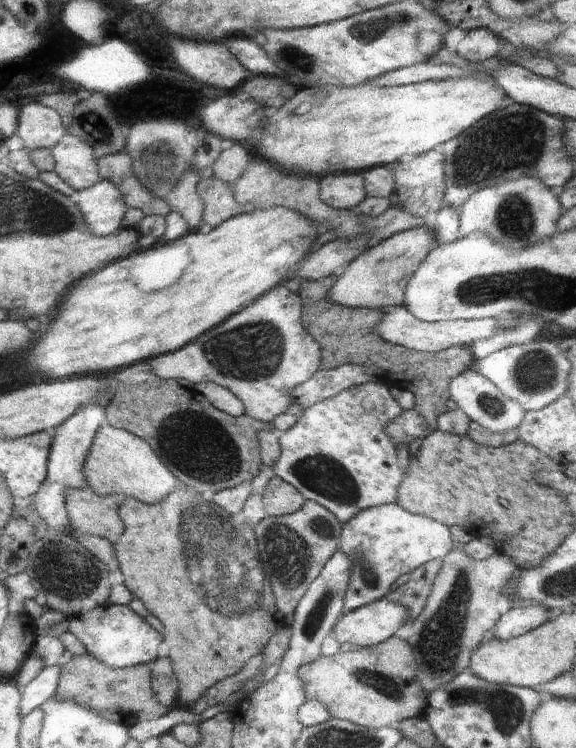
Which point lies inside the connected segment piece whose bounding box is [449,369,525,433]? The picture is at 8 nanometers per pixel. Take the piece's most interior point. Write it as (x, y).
(480, 399)

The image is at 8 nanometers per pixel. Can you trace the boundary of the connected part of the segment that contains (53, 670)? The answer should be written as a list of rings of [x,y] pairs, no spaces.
[[[59,665],[45,666],[38,676],[23,688],[21,702],[23,713],[32,712],[32,709],[38,708],[55,694],[59,680],[59,670]]]

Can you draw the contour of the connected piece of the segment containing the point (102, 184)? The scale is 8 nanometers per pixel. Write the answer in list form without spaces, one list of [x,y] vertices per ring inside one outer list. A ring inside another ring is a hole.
[[[101,180],[88,190],[80,189],[76,204],[96,236],[118,231],[128,209],[120,189],[109,180]]]

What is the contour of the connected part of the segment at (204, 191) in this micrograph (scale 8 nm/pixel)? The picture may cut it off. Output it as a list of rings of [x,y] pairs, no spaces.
[[[202,176],[197,184],[197,191],[205,202],[202,222],[210,224],[213,228],[229,218],[250,212],[254,208],[252,204],[238,204],[232,186],[218,177]]]

